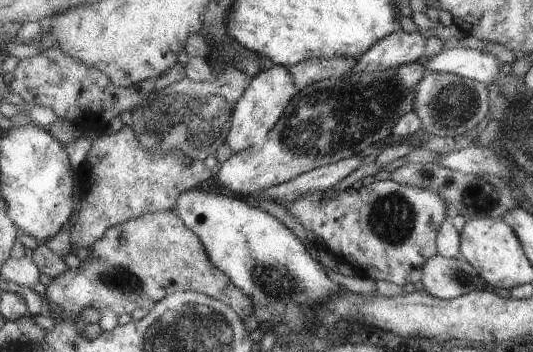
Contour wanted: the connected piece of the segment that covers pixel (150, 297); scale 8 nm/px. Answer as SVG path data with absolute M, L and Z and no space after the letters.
M172 210L142 213L133 220L113 225L102 233L101 239L89 251L88 258L83 262L80 261L79 267L67 268L64 273L57 275L45 286L42 297L45 308L60 307L66 313L66 317L70 317L72 321L80 320L80 311L88 307L100 313L100 309L106 306L112 313L119 316L122 313L129 314L133 309L148 312L165 295L190 290L224 302L243 320L253 313L253 302L250 301L249 295L242 293L242 289L233 285L229 277L226 277L226 274L209 261L201 239L191 229L188 229L182 218Z

